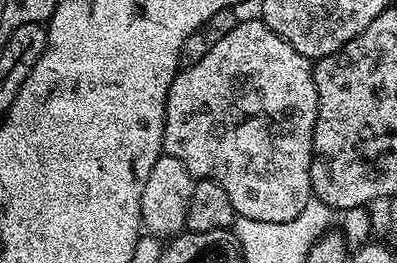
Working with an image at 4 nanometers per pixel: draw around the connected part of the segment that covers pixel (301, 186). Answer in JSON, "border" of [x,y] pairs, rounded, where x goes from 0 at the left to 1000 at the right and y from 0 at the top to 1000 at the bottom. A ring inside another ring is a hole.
{"border":[[[660,80],[599,84],[562,152],[534,163],[501,243],[448,262],[416,399],[413,582],[441,593],[489,681],[529,677],[572,730],[592,806],[645,844],[743,837],[783,760],[788,506],[798,452],[791,240]]]}

